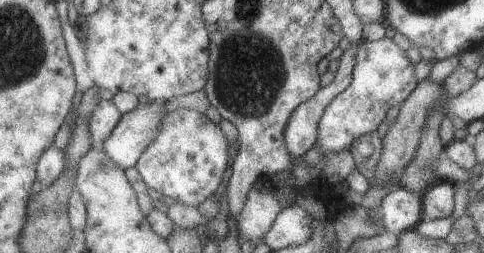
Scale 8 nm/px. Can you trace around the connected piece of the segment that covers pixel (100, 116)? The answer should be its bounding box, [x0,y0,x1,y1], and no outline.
[89,100,122,146]

